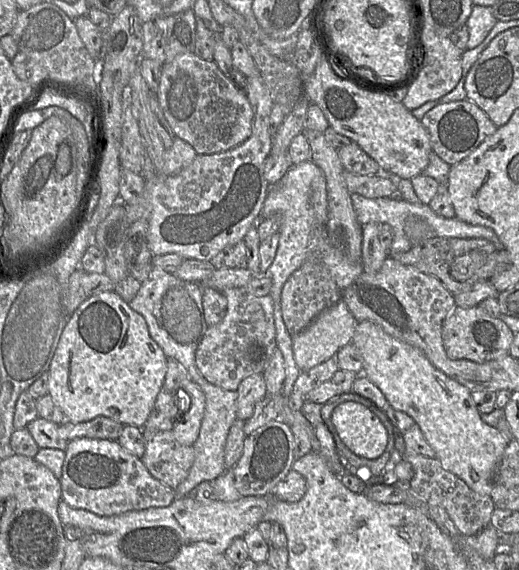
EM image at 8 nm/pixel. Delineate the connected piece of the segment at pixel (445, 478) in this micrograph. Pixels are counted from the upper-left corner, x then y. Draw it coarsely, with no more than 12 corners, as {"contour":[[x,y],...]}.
{"contour":[[405,449],[411,491],[442,507],[461,537],[489,525],[490,495],[470,489],[436,458]]}

